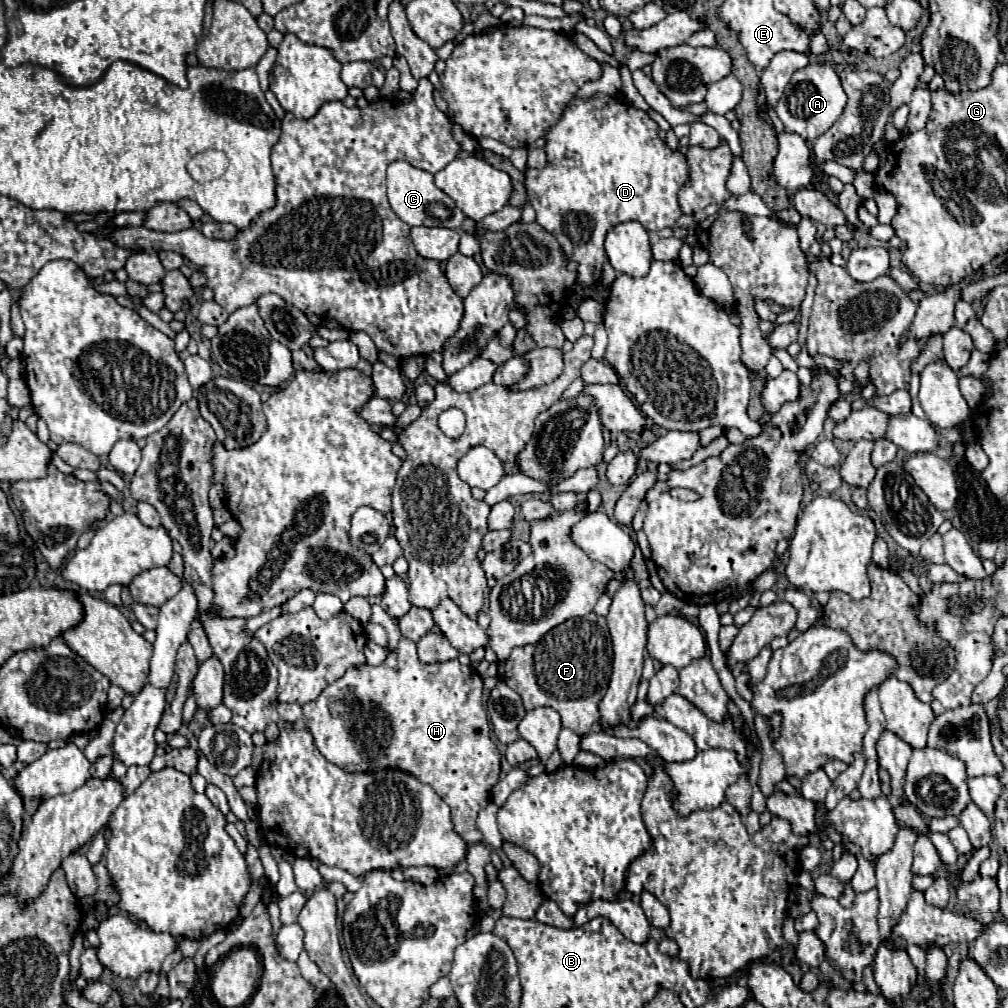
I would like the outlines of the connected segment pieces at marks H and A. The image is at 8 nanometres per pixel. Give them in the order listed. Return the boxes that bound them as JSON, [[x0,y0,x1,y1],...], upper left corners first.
[[304,637,500,843],[774,63,846,143]]

